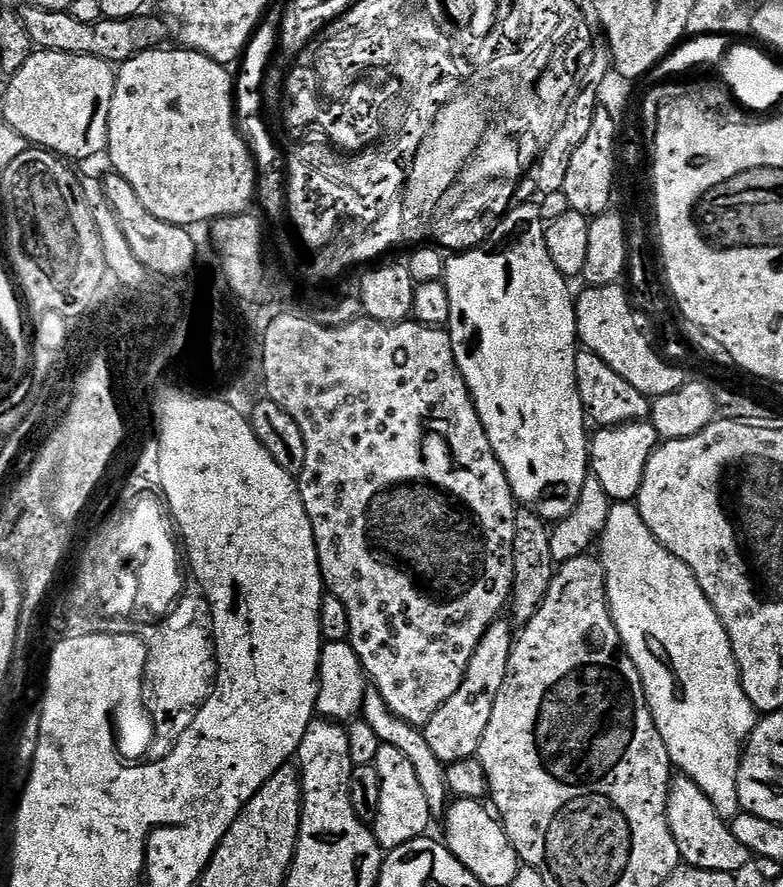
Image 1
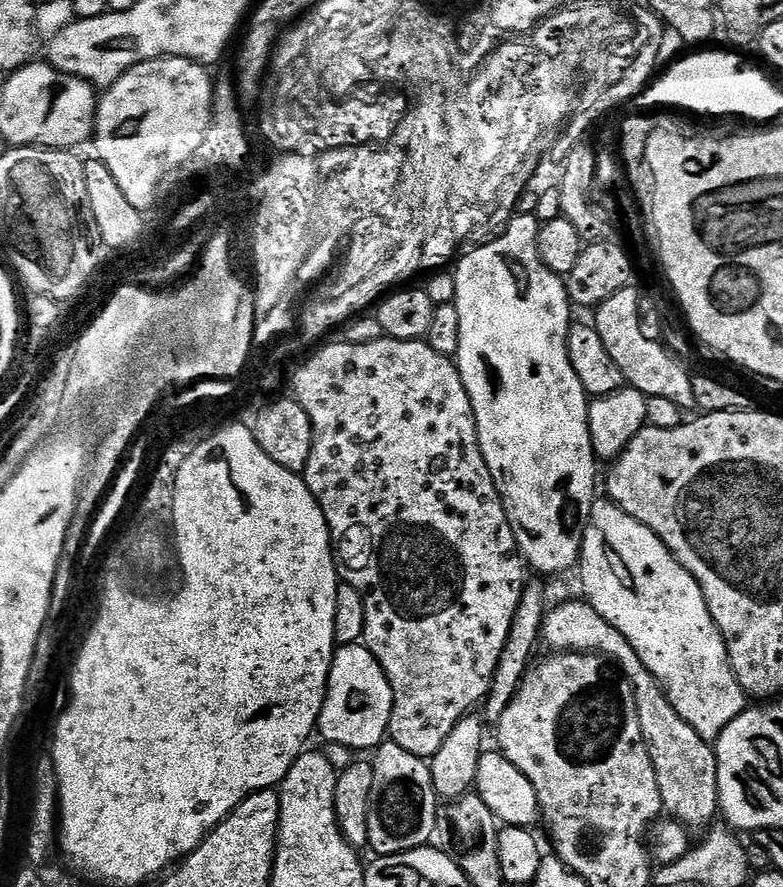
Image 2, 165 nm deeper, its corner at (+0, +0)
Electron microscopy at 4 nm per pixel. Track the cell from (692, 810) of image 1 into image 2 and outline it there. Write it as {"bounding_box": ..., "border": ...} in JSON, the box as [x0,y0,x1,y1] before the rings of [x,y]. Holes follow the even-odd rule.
{"bounding_box":[543,600,720,830],"border":[[[568,600],[552,610],[544,617],[543,647],[552,648],[548,650],[556,654],[582,652],[616,660],[636,699],[638,726],[642,726],[642,734],[650,750],[650,762],[654,762],[663,811],[689,830],[707,829],[717,819],[720,806],[715,747],[703,740],[698,730],[694,730],[694,726],[690,726],[678,710],[674,710],[658,678],[654,678],[654,674],[646,668],[646,662],[638,658],[634,646],[630,646],[630,642],[626,642],[626,638],[622,638],[622,634],[618,634],[618,630],[614,630],[614,626],[610,626],[610,622],[606,622],[606,618],[602,618],[602,614],[598,614],[598,610],[594,610],[587,600]]]}

